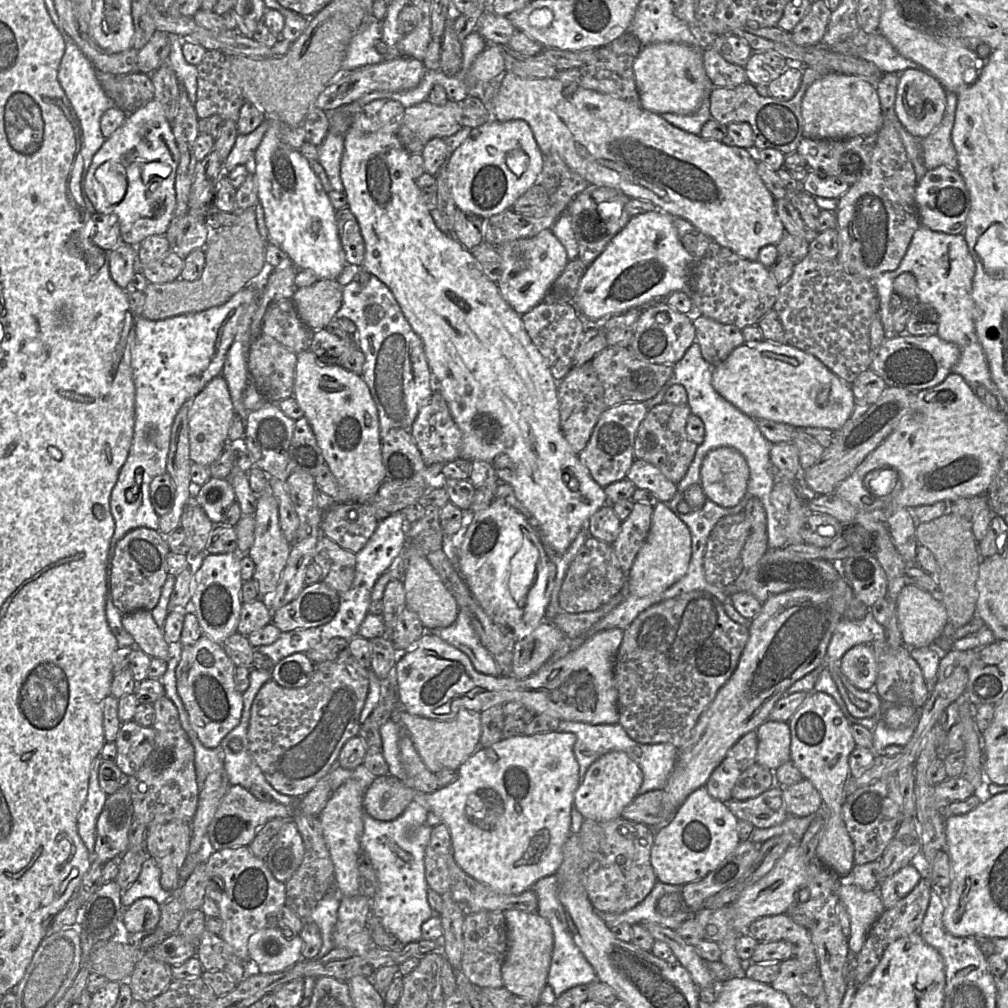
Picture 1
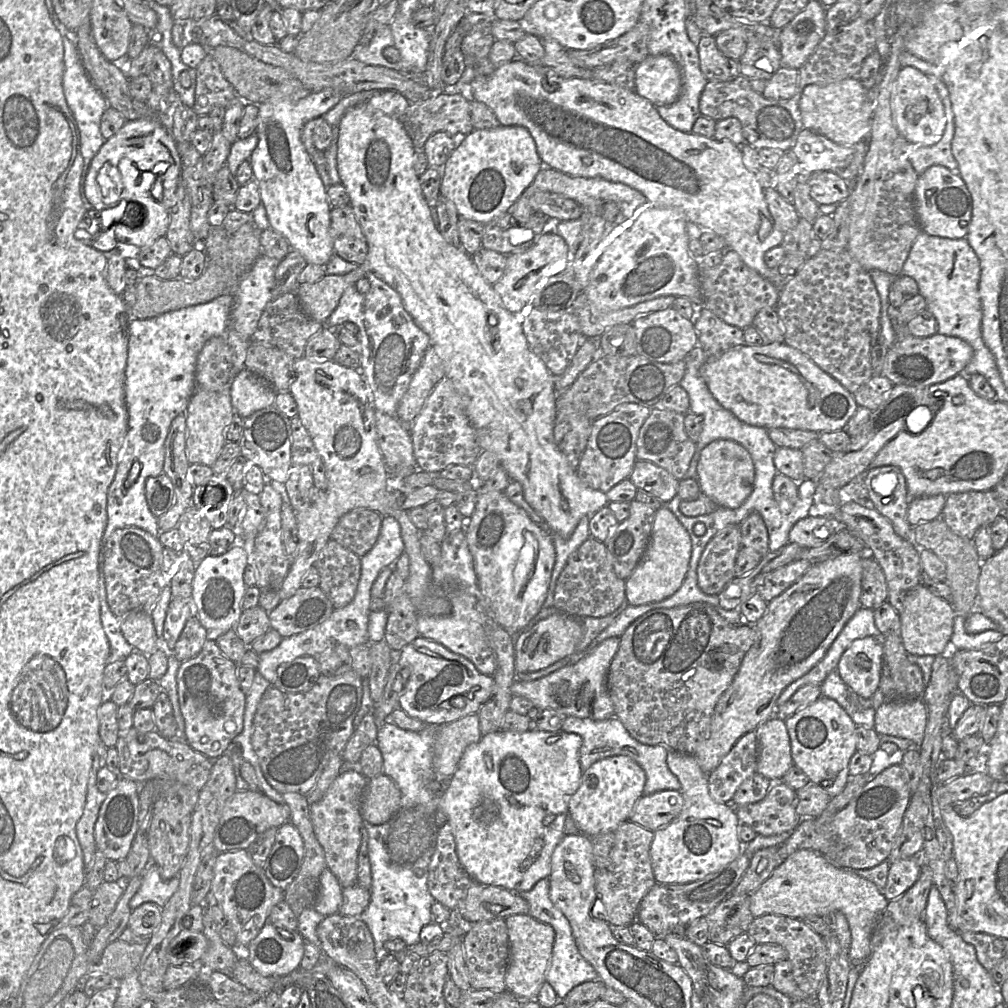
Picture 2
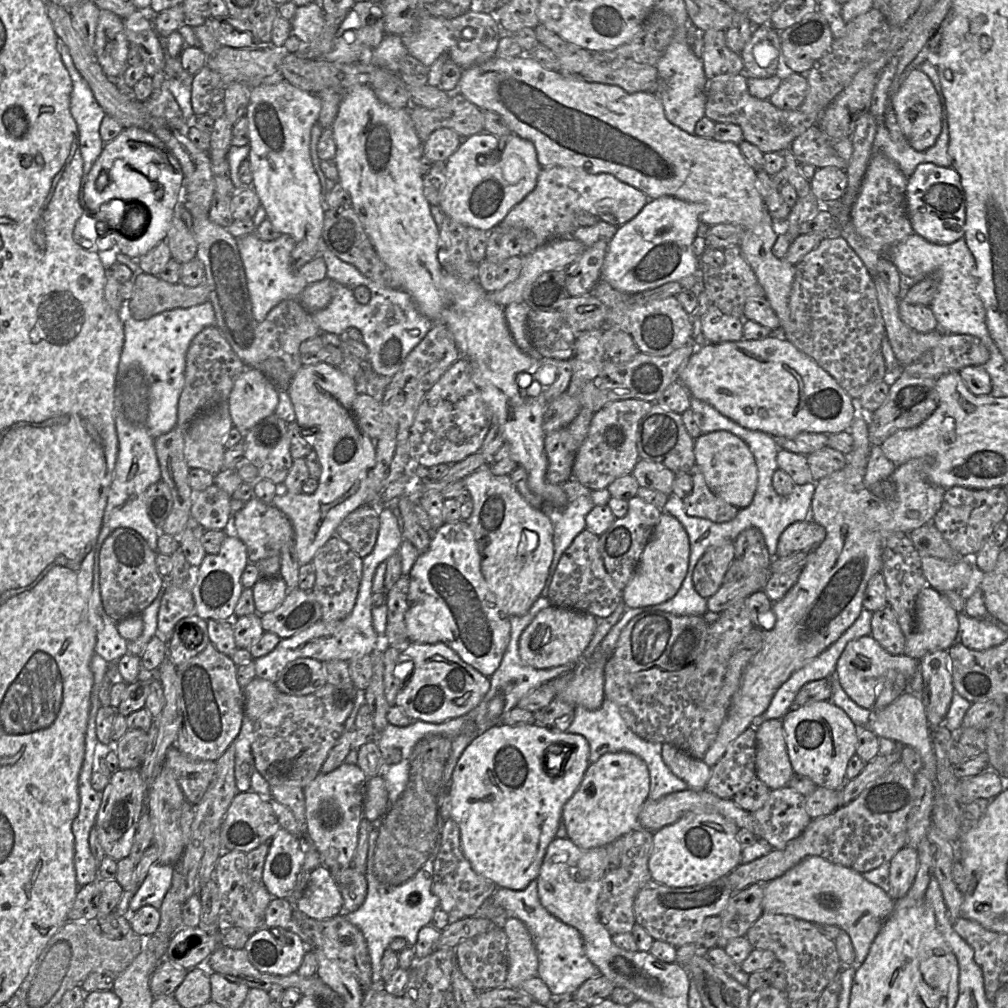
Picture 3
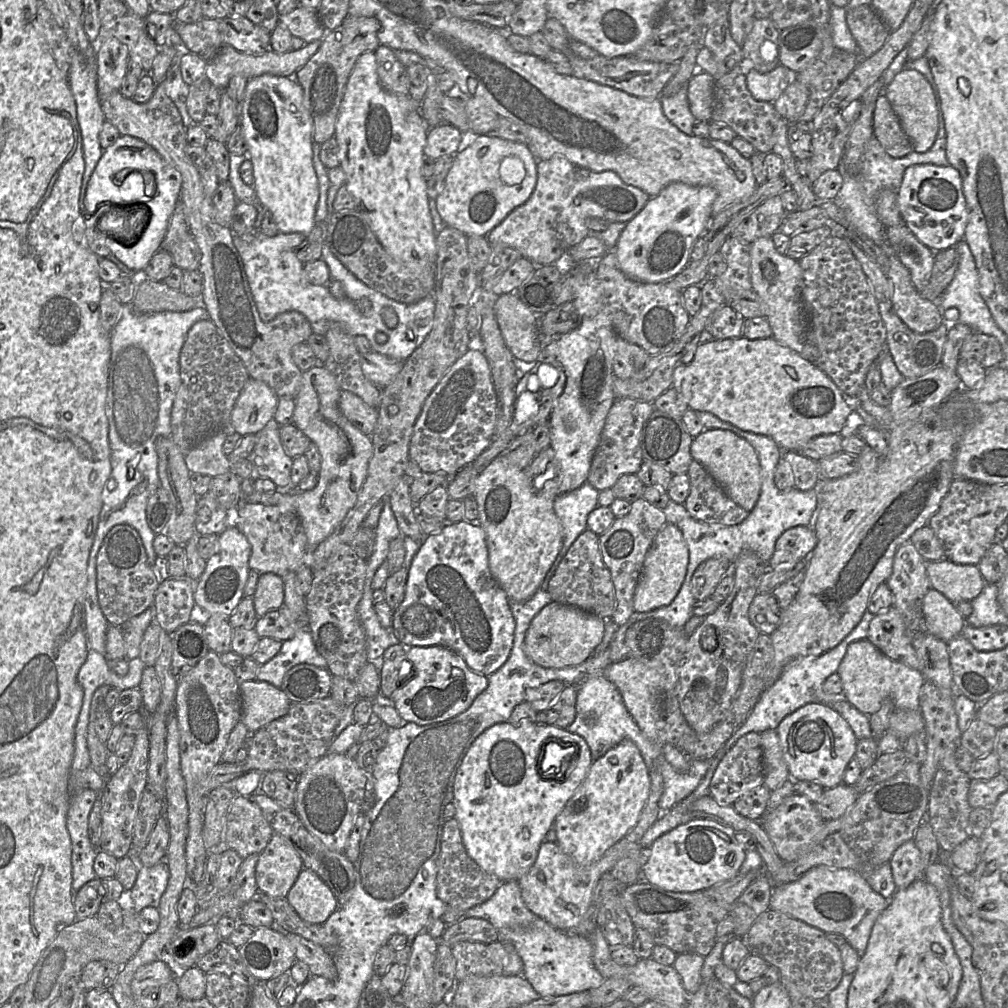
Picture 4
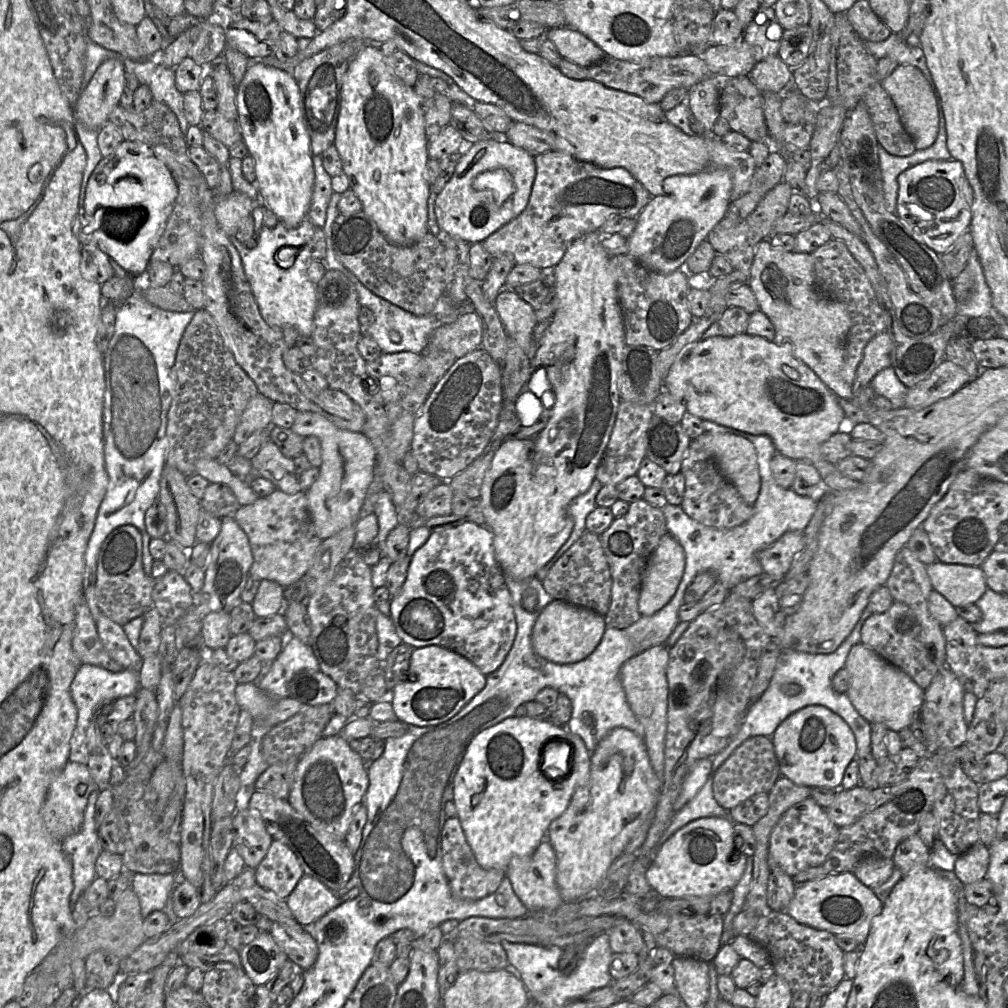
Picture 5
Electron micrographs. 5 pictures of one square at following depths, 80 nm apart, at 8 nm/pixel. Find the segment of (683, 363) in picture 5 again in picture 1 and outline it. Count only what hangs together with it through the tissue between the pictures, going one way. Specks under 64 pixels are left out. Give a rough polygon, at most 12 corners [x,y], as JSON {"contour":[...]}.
{"contour":[[743,343],[712,385],[745,415],[840,429],[851,384],[789,344]]}

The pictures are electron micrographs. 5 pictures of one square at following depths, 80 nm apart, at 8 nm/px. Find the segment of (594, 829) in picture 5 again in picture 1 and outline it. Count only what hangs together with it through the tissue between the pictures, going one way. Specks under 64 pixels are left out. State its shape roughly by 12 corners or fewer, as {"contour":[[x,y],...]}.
{"contour":[[610,751],[589,766],[573,806],[599,823],[638,795],[641,768]]}

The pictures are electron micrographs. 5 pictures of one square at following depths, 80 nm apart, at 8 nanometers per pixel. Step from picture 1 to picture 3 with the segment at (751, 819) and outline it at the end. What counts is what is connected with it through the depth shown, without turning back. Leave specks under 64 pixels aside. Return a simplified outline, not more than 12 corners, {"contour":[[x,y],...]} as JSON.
{"contour":[[789,786],[770,791],[752,813],[759,837],[784,849],[812,820]]}

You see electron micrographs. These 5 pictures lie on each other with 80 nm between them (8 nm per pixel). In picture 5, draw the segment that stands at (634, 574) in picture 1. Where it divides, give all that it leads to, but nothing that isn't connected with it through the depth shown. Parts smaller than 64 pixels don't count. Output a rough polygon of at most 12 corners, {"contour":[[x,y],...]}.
{"contour":[[665,533],[644,570],[638,611],[652,615],[675,595],[685,568]]}

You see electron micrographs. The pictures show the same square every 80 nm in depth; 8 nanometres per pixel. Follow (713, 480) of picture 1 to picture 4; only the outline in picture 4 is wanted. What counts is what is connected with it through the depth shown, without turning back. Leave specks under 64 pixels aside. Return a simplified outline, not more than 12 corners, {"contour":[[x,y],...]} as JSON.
{"contour":[[704,430],[691,456],[750,512],[760,494],[757,453],[729,430]]}

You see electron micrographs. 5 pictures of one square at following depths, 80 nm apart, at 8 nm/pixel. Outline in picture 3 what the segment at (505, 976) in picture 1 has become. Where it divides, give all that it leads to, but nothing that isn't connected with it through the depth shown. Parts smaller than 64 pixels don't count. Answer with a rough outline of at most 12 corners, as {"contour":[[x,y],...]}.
{"contour":[[504,924],[509,954],[504,986],[536,977],[538,956],[526,925]]}

